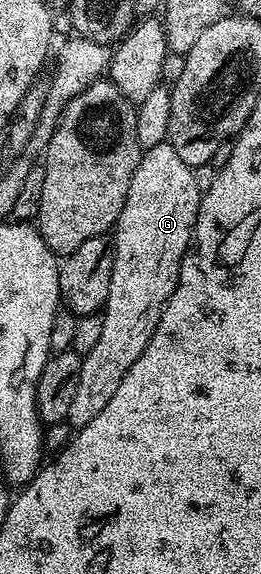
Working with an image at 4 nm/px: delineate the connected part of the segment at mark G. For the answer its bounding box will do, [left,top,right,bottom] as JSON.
[67,143,201,430]

